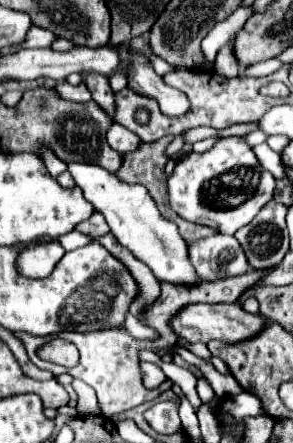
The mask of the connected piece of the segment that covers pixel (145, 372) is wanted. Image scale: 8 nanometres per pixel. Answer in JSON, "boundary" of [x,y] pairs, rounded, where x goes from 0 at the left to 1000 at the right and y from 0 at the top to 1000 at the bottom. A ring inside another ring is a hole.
{"boundary":[[[481,817],[478,831],[488,867],[505,878],[529,878],[567,856],[563,844],[532,822]]]}

